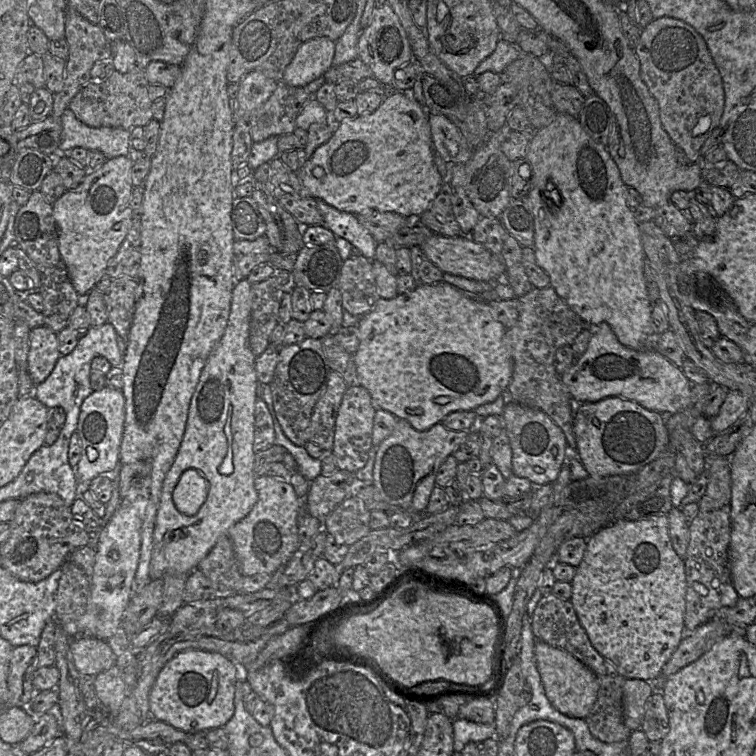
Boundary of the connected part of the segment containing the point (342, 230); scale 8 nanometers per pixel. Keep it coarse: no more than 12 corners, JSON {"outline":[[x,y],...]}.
{"outline":[[315,200],[322,226],[350,242],[353,256],[374,260],[378,242],[356,215]]}

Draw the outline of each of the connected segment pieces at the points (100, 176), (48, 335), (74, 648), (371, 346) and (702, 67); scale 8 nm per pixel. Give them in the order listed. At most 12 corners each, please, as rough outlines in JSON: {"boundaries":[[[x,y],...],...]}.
{"boundaries":[[[109,159],[53,203],[79,295],[132,227],[133,165]],[[31,329],[27,371],[35,385],[52,373],[58,334]],[[95,637],[72,639],[76,669],[95,677],[116,664],[108,643]],[[440,281],[360,317],[357,376],[426,431],[508,390],[506,328]],[[682,20],[634,52],[663,129],[691,163],[724,109],[720,73]]]}

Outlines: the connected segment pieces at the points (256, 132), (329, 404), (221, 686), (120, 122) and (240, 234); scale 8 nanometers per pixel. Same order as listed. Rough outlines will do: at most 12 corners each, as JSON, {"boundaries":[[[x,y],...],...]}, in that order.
{"boundaries":[[[278,82],[248,118],[252,141],[293,133],[313,96]],[[330,370],[312,410],[308,439],[333,449],[337,409],[347,388]],[[181,651],[150,692],[151,717],[185,733],[224,727],[245,666]],[[146,71],[91,81],[68,109],[88,126],[153,119]],[[252,197],[234,198],[235,241],[265,235],[266,222]]]}

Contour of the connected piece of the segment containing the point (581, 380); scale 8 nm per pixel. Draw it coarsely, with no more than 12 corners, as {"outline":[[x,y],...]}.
{"outline":[[607,323],[560,376],[571,397],[620,397],[657,413],[692,383],[655,349],[623,346]]}

